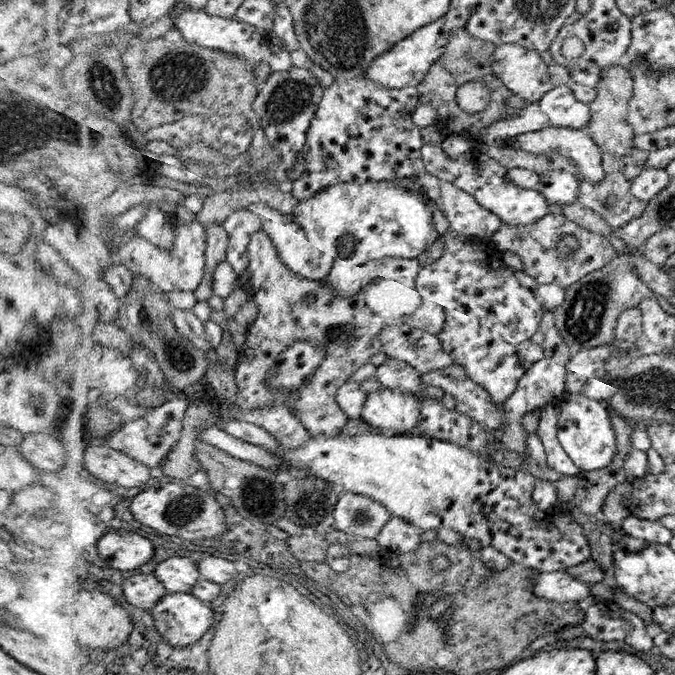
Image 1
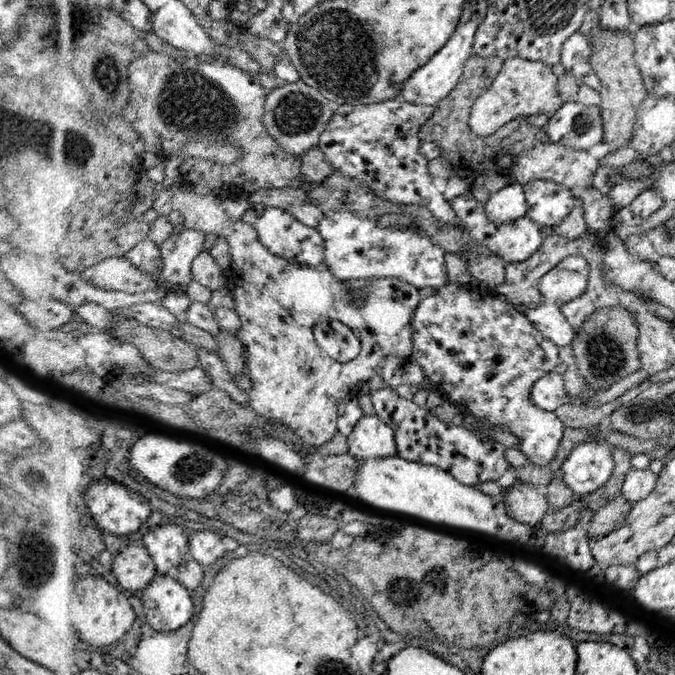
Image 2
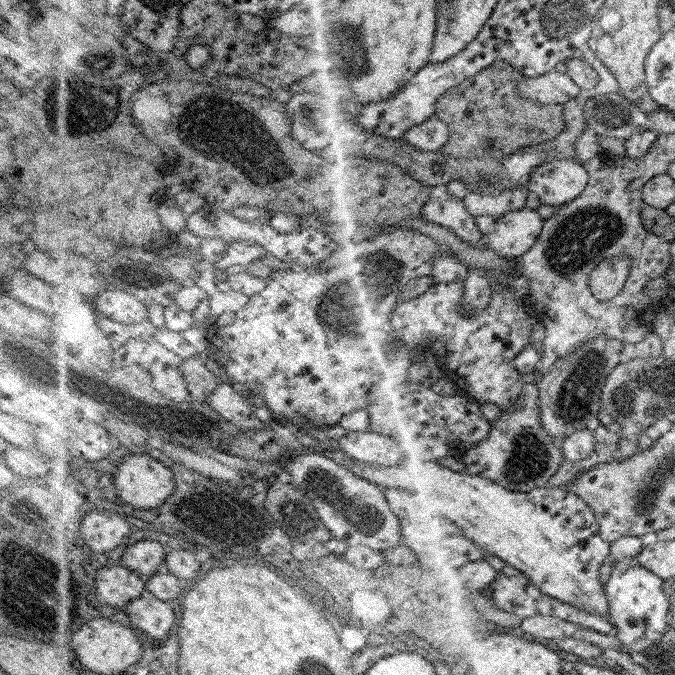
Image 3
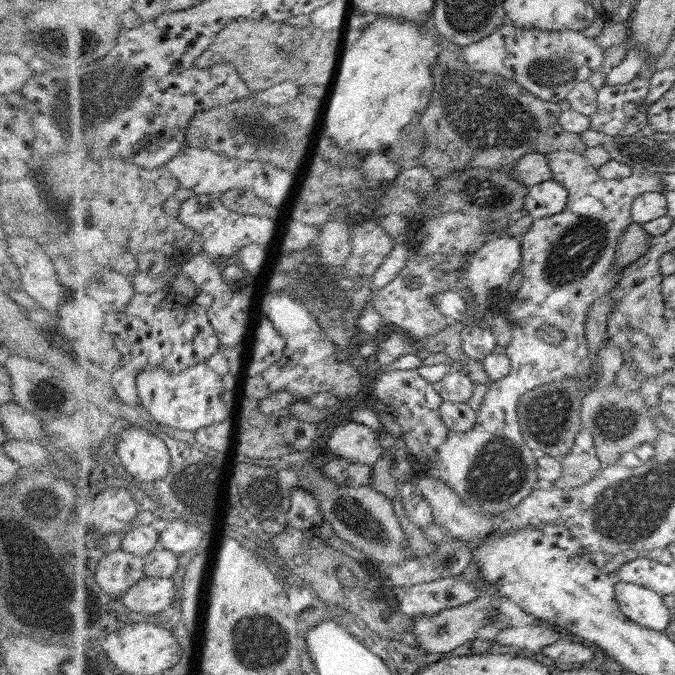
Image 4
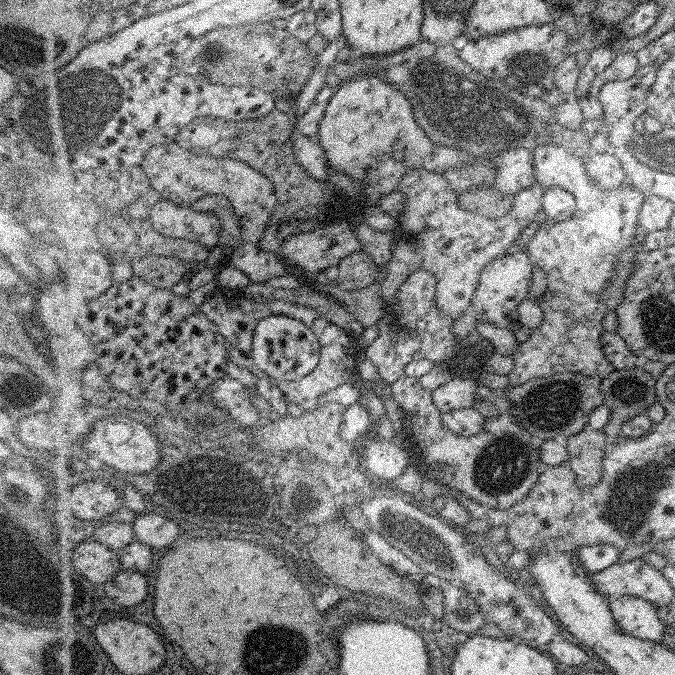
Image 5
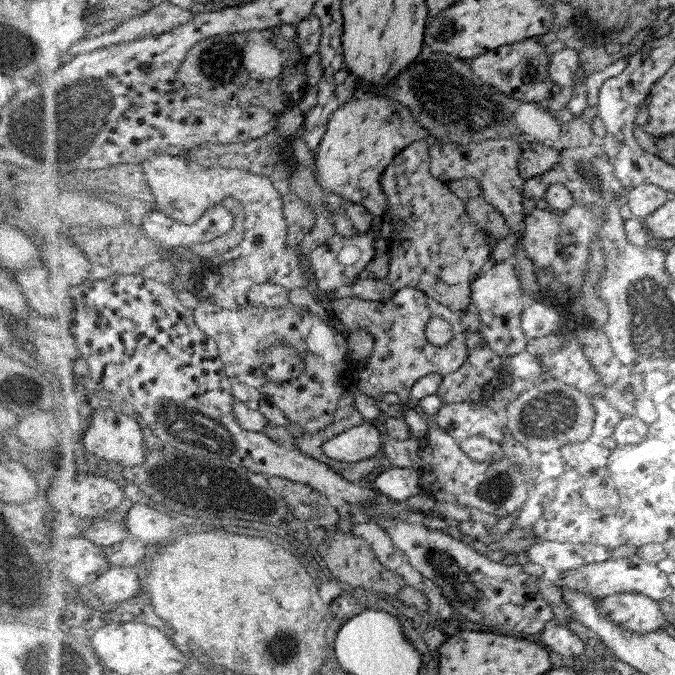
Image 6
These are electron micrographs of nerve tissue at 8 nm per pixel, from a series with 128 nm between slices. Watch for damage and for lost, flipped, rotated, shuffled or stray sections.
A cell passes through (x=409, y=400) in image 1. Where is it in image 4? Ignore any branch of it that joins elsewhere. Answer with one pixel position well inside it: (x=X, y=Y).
(x=353, y=443)

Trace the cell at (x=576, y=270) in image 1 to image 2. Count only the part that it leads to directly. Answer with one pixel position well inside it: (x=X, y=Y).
(x=661, y=341)

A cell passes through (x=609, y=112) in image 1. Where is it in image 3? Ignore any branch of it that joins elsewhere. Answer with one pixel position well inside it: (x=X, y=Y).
(x=624, y=51)

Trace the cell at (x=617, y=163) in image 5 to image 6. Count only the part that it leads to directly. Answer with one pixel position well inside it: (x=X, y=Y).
(x=649, y=327)

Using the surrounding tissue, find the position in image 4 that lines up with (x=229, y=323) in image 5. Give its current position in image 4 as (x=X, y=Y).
(x=235, y=322)

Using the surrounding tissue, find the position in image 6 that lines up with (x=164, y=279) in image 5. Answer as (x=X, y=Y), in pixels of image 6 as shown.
(x=160, y=283)

